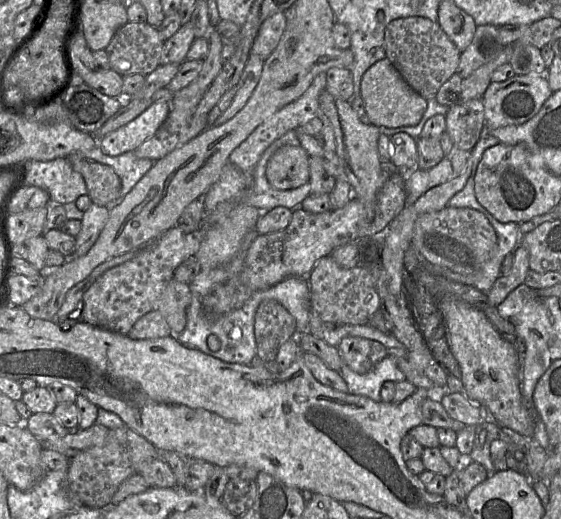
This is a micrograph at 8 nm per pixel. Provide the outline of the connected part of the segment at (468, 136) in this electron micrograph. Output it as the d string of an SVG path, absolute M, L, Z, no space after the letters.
M481 98L459 100L445 114L446 131L454 146L470 152L484 128L484 103Z

